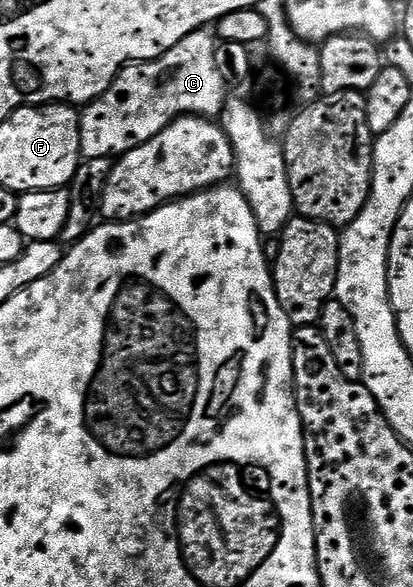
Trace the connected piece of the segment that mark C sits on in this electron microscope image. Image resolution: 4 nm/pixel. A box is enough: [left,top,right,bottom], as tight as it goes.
[80,28,226,158]

